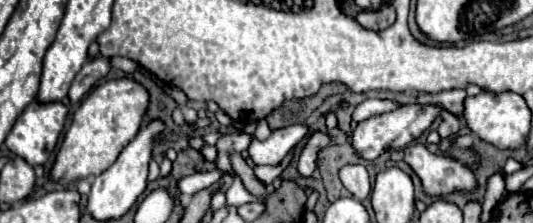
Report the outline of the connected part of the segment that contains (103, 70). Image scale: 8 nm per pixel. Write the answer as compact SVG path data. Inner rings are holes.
M96 57L96 59L90 59L82 65L82 69L78 71L78 75L74 77L72 85L70 85L70 101L72 103L78 103L82 101L82 97L100 81L108 75L108 71L112 69L112 63L110 59L106 57Z

